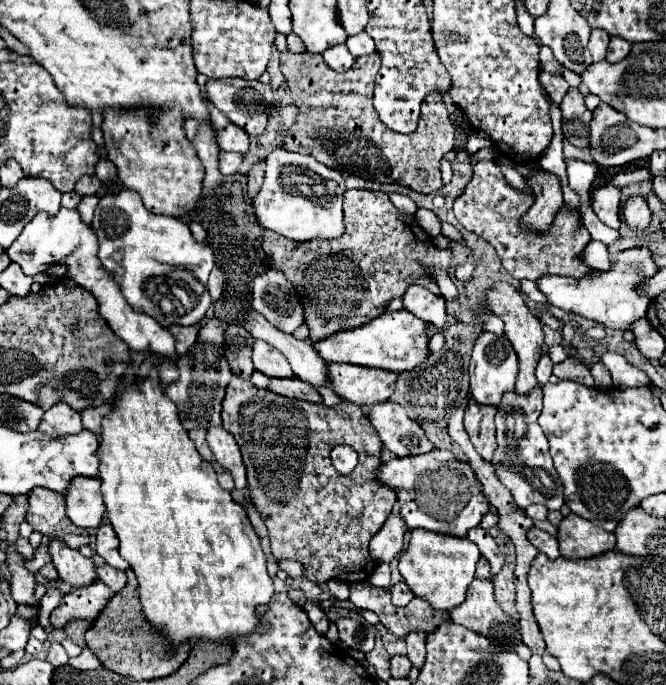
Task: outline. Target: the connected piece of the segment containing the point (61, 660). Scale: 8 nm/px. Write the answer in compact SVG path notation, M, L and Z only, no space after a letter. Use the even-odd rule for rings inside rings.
M52 642L52 646L50 646L50 650L48 650L48 658L46 658L48 662L52 662L52 666L64 666L66 662L68 662L68 654L66 654L66 650L62 648L62 644L60 642Z

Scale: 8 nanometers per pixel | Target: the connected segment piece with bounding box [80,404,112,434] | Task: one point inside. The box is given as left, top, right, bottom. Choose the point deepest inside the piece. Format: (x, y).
(91, 418)

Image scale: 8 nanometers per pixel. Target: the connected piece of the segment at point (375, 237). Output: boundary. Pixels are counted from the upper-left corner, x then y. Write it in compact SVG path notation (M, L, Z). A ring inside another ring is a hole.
M346 190L344 224L346 232L336 240L292 242L264 230L262 248L270 258L270 266L284 272L296 286L304 302L312 342L374 320L384 314L392 298L402 298L410 284L438 294L436 284L424 274L422 264L438 266L440 270L450 268L450 248L436 248L416 218L402 214L384 192Z

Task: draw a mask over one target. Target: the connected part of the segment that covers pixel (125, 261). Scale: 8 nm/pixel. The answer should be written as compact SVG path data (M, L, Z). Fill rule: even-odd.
M120 190L118 194L100 198L92 228L98 234L98 258L102 260L102 266L114 276L124 298L134 308L140 308L164 328L174 324L192 326L204 318L212 302L210 298L198 298L200 290L196 290L198 286L194 286L194 280L196 284L206 284L208 274L214 268L214 254L204 242L194 240L186 222L164 214L152 214L144 208L142 198L136 192ZM182 282L188 284L188 292L192 294L188 302L172 294L172 286L180 286Z

